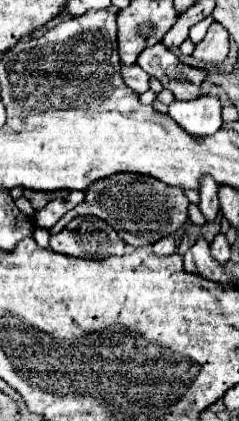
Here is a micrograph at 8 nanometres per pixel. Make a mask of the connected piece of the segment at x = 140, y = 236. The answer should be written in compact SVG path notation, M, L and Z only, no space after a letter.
M119 172L113 176L107 176L103 180L95 180L85 190L85 200L77 204L73 210L69 210L55 226L49 228L51 234L61 232L75 216L97 216L109 226L113 226L119 236L133 248L155 244L163 236L169 236L179 230L179 226L187 220L187 206L189 200L185 198L181 188L167 186L151 176L145 174L131 174L131 172Z

